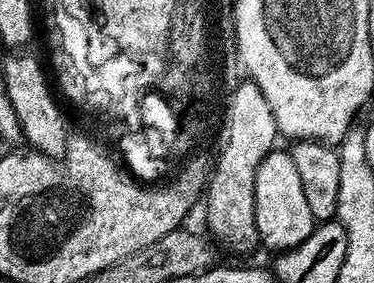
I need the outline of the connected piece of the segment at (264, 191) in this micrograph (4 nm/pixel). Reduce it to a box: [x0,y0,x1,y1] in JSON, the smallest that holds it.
[254,148,315,252]

